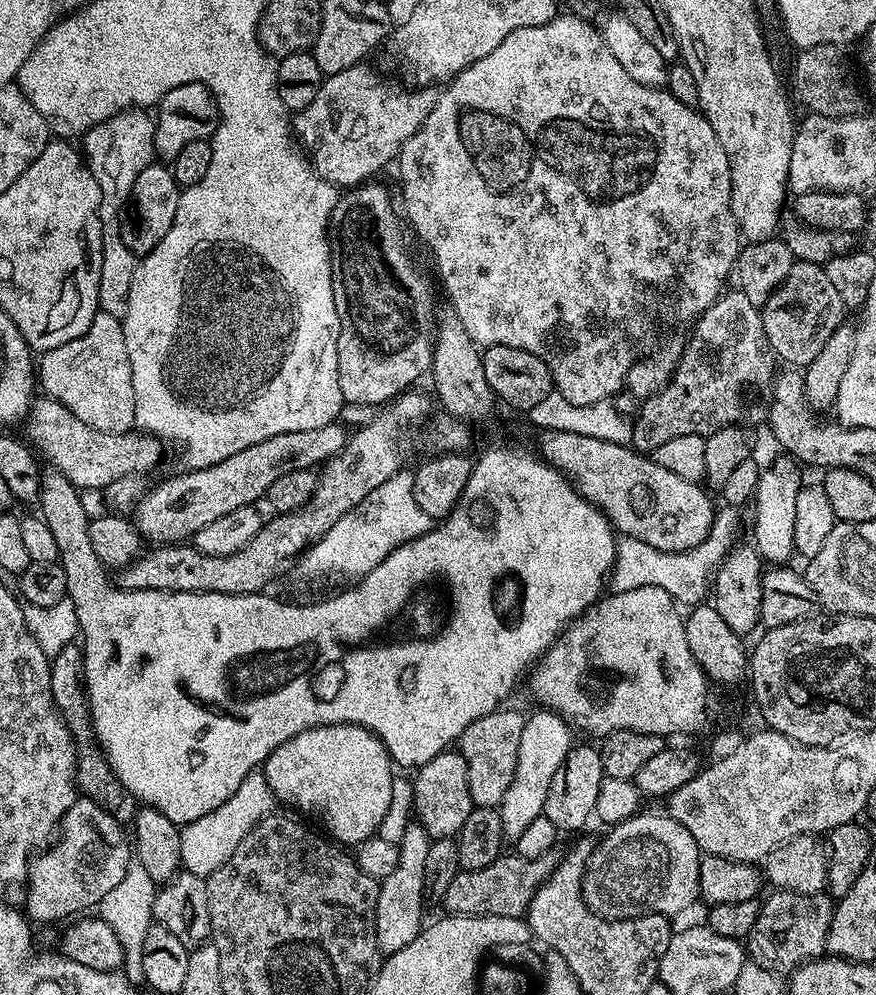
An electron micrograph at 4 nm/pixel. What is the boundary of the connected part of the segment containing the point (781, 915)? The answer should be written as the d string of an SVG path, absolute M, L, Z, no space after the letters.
M783 890L771 894L768 901L760 904L758 922L754 922L754 930L748 935L746 952L753 964L761 964L772 972L791 974L800 965L825 955L834 900L828 894L811 896Z

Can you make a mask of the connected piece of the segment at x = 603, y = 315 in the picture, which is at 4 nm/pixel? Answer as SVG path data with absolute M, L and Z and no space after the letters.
M577 14L569 15L557 15L556 19L546 22L542 26L526 26L522 30L514 30L514 34L510 34L510 38L506 38L506 42L502 42L502 46L498 46L498 50L490 50L490 54L486 54L486 58L482 58L471 64L469 68L464 68L461 72L456 73L445 87L449 88L441 96L435 97L433 106L428 111L428 116L422 122L422 126L404 143L404 148L398 157L398 165L400 164L400 188L404 191L403 215L410 226L412 223L413 228L432 251L432 256L436 259L436 268L440 271L440 280L444 283L445 290L448 291L447 303L455 310L466 334L470 334L470 338L477 346L497 344L498 346L514 346L518 350L530 350L530 354L534 354L538 358L542 358L542 362L546 362L546 366L552 372L555 391L559 392L562 398L566 398L566 402L574 402L574 406L590 406L594 402L612 400L615 392L619 388L625 387L628 372L632 367L649 355L665 337L672 334L667 334L667 332L672 332L675 328L682 327L683 324L691 325L696 317L701 316L718 299L726 286L724 279L727 276L729 279L733 273L742 247L742 237L732 213L730 162L726 158L726 150L722 146L722 142L718 142L718 134L714 134L714 126L710 126L710 122L705 118L703 112L686 106L686 102L678 102L678 98L671 96L663 87L651 88L642 82L634 82L634 78L630 78L630 74L626 74L622 62L618 62L618 58L614 58L614 54L610 54L610 46L606 46L606 42L601 38L599 27Z

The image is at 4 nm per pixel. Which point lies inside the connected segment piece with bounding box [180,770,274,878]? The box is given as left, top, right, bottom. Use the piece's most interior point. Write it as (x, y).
(208, 842)

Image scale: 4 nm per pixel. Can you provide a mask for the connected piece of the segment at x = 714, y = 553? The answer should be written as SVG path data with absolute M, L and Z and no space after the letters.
M728 505L719 507L713 515L711 533L698 546L686 551L666 552L650 546L644 540L632 536L621 537L616 544L616 560L608 579L609 589L612 592L625 592L641 589L642 586L658 586L681 605L701 603L709 591L715 571L734 546L738 516L739 509Z

